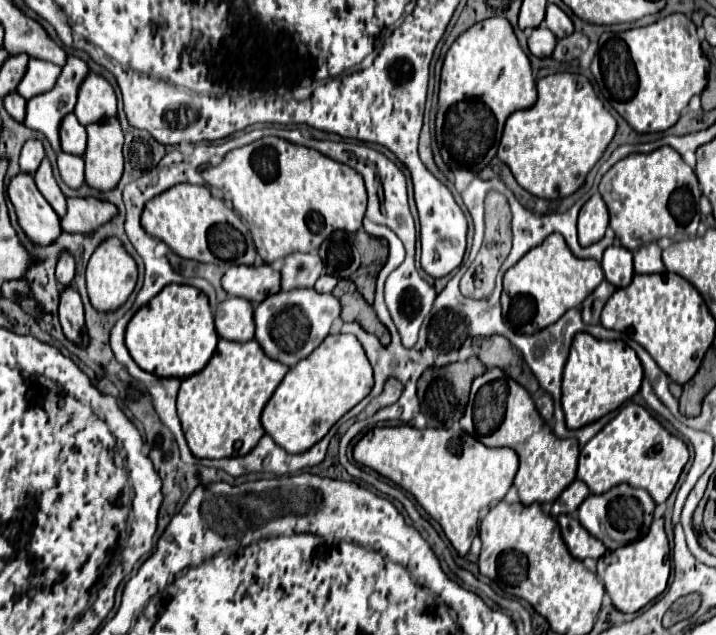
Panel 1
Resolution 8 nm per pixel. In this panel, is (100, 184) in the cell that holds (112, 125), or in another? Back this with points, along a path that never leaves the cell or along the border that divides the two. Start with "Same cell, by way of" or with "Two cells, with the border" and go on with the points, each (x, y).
Same cell, by way of (101, 153)

